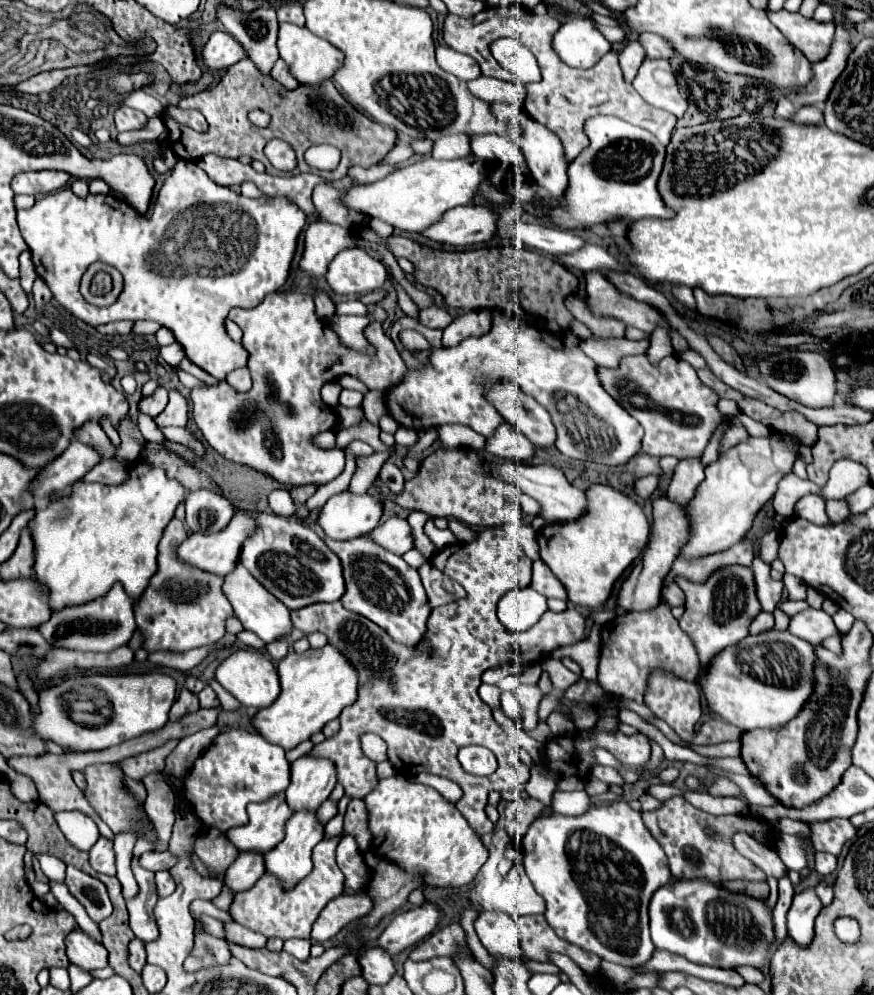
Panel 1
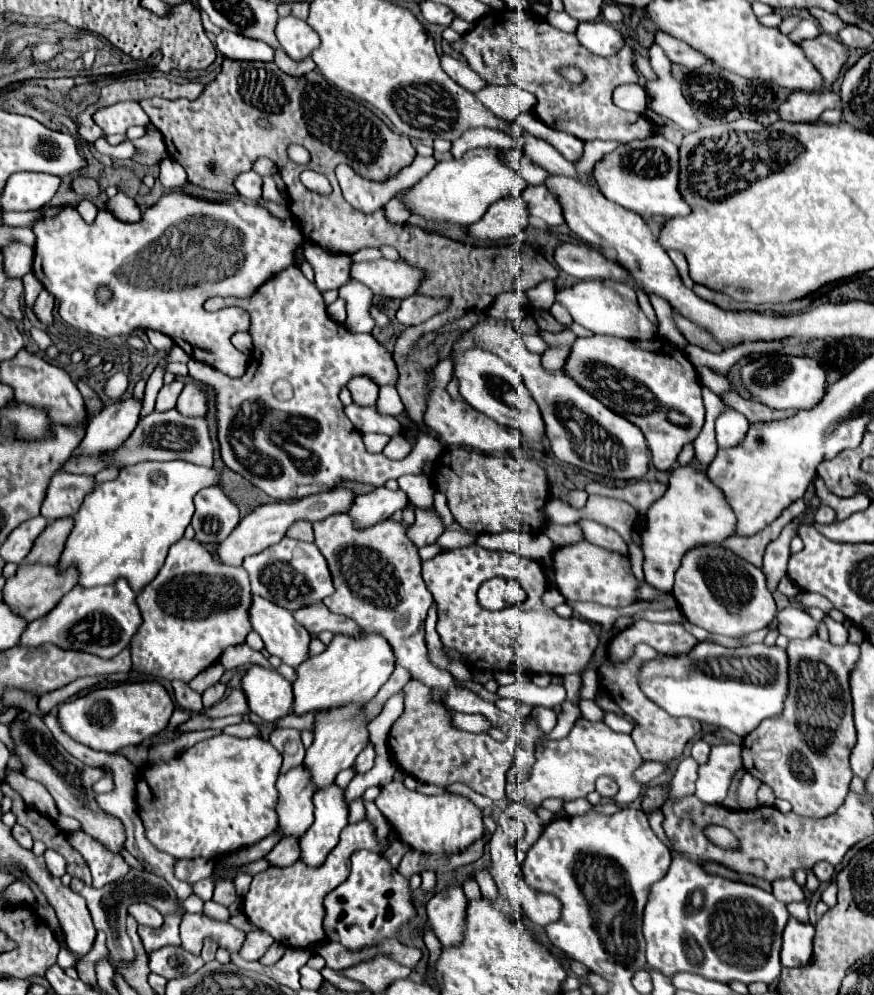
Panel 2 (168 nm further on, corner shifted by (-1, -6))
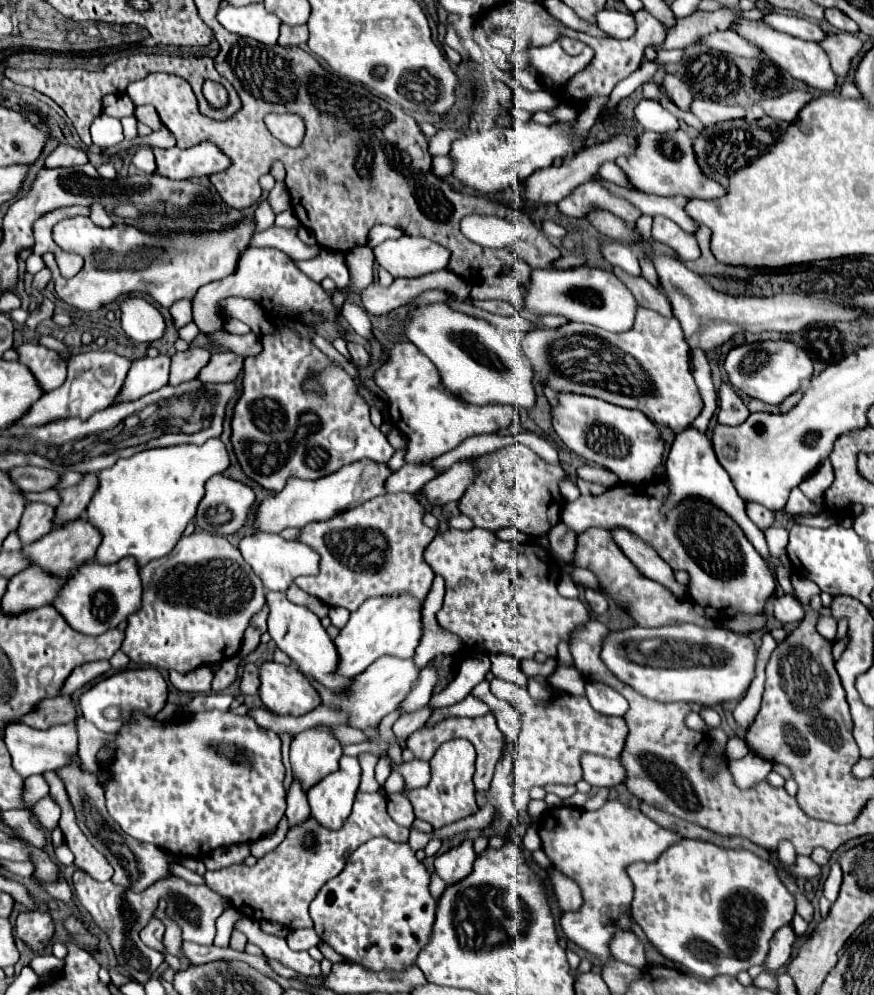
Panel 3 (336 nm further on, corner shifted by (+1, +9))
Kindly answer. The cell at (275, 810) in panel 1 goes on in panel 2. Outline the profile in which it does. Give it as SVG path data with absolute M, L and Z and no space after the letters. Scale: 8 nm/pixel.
M301 766L281 774L277 780L277 828L275 832L281 838L301 838L309 824L313 822L313 788L305 780L305 770Z

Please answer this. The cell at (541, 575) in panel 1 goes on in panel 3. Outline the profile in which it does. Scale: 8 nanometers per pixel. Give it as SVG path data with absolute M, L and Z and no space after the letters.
M587 589L585 591L585 601L589 605L589 611L595 615L602 615L609 609L609 601L601 591Z

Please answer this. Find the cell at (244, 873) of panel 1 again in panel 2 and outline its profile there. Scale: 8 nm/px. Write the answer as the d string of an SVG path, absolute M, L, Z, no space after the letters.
M281 840L265 856L265 860L269 862L269 866L279 866L279 868L295 864L297 862L297 840Z

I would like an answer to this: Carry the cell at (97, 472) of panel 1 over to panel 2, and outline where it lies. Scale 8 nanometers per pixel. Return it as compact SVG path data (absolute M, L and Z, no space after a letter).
M57 472L47 488L47 496L41 506L41 516L49 522L59 518L69 518L77 514L83 498L95 490L93 476L81 476L71 472Z

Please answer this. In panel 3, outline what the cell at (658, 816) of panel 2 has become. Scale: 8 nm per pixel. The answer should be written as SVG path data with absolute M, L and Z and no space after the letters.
M683 839L653 863L629 865L627 875L635 887L631 911L647 939L669 961L681 963L705 979L737 975L753 965L763 965L771 937L795 915L795 899L779 879L777 869L745 849L723 849L707 841Z

